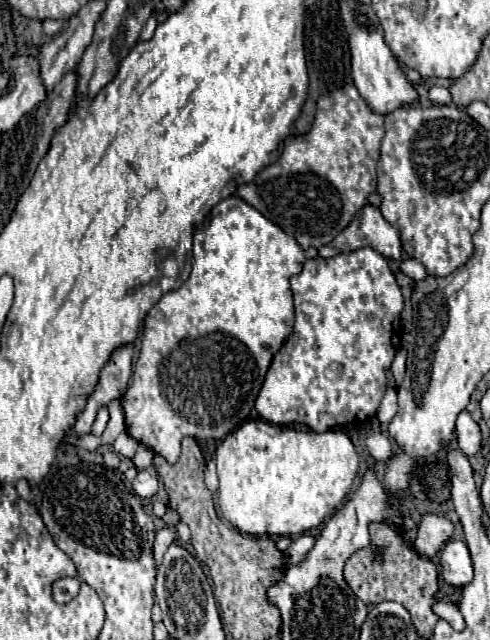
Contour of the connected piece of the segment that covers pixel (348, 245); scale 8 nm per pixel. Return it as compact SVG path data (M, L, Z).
M367 204L363 206L351 224L319 250L321 258L337 256L339 252L351 252L363 246L375 248L379 254L391 260L401 260L401 238L399 232L383 218L379 208Z

